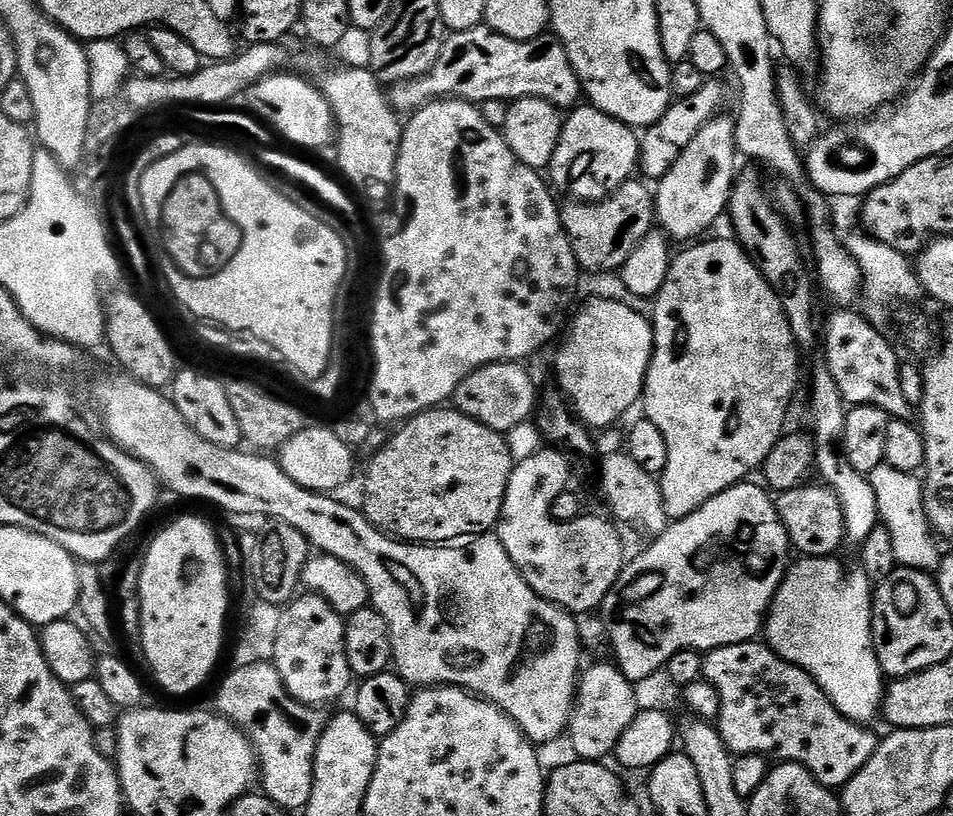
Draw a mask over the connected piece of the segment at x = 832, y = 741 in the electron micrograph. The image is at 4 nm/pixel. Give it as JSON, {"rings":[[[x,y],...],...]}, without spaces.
{"rings":[[[751,640],[745,644],[716,648],[704,656],[702,676],[711,682],[714,690],[718,690],[720,737],[733,757],[762,756],[776,762],[801,764],[822,786],[833,790],[843,789],[855,778],[858,770],[862,770],[870,758],[874,758],[878,736],[871,732],[873,729],[855,724],[843,716],[809,672],[797,664],[786,662],[767,643]]]}

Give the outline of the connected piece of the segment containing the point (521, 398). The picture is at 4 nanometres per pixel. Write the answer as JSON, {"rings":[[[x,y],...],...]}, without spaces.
{"rings":[[[520,362],[507,364],[487,364],[476,368],[474,374],[467,376],[458,386],[454,397],[455,407],[464,416],[482,422],[495,432],[506,434],[514,426],[529,423],[533,419],[538,403],[538,391],[530,373]]]}

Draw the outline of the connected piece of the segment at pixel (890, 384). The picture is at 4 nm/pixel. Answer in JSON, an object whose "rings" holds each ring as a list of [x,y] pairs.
{"rings":[[[844,306],[835,310],[829,320],[826,320],[824,330],[825,363],[837,382],[845,403],[850,406],[878,406],[893,419],[909,421],[913,417],[914,406],[903,397],[901,361],[895,350],[863,313],[858,314],[854,312],[855,309]]]}

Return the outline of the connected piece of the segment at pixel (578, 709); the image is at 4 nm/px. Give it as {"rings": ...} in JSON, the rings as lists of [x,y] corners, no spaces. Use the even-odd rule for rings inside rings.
{"rings":[[[615,663],[596,664],[593,668],[585,667],[583,669],[576,690],[576,703],[572,705],[572,719],[569,720],[566,729],[567,736],[574,742],[579,759],[602,762],[608,758],[606,756],[611,757],[615,753],[622,734],[626,734],[626,726],[630,726],[630,722],[634,722],[638,711],[636,692],[632,688],[635,688],[633,681],[625,678],[624,673]]]}

